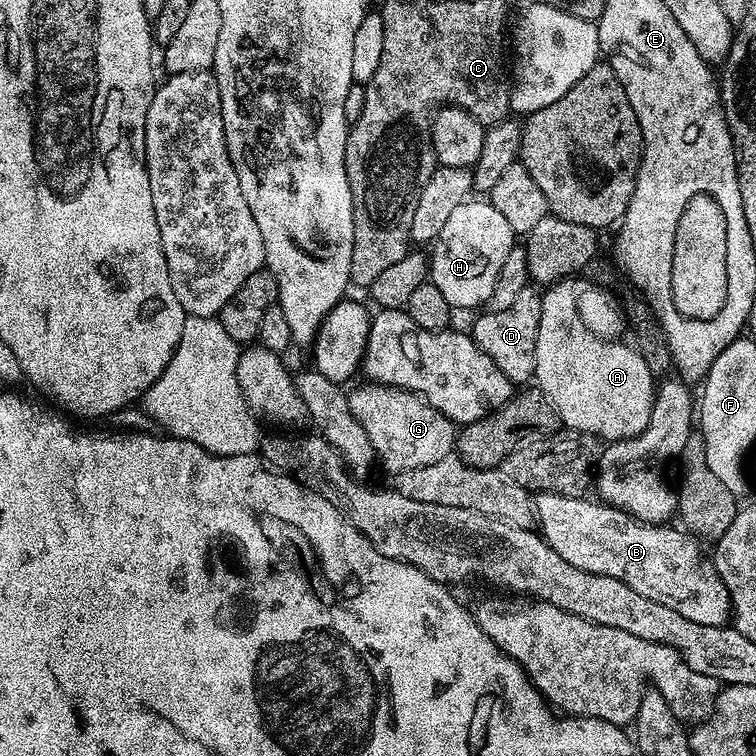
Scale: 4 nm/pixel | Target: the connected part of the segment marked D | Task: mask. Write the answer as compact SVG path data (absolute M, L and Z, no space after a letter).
M527 286L514 298L514 302L504 310L484 310L470 327L470 335L478 347L506 374L513 385L524 386L536 374L536 335L538 334L538 318L542 314L541 293L535 287Z

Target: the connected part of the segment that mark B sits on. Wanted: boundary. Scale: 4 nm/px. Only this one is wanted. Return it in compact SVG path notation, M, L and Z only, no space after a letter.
M542 492L535 497L534 520L538 531L563 560L587 572L618 578L632 590L638 590L642 598L662 602L662 606L670 606L682 618L702 622L702 626L729 623L732 599L716 573L715 564L700 549L697 537L679 527L646 524L611 504L588 499L557 492Z

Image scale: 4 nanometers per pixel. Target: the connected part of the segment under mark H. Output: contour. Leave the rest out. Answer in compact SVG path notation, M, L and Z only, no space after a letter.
M469 198L450 213L446 226L442 226L431 245L430 283L438 286L442 298L446 298L453 310L479 309L487 305L495 294L496 284L513 245L514 233L510 222L506 222L506 218L502 218L487 199Z

